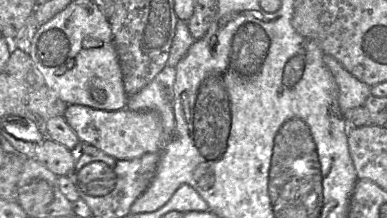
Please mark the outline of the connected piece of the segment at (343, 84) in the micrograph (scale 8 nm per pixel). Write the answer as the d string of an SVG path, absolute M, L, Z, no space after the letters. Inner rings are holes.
M324 54L323 61L337 83L338 104L343 116L347 110L363 106L371 95L371 86L354 77L333 56Z

